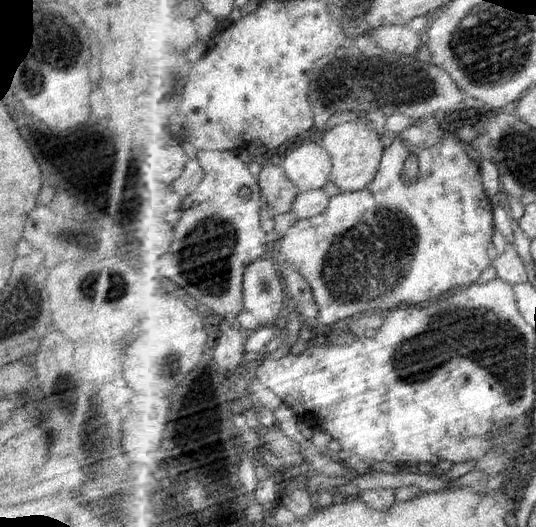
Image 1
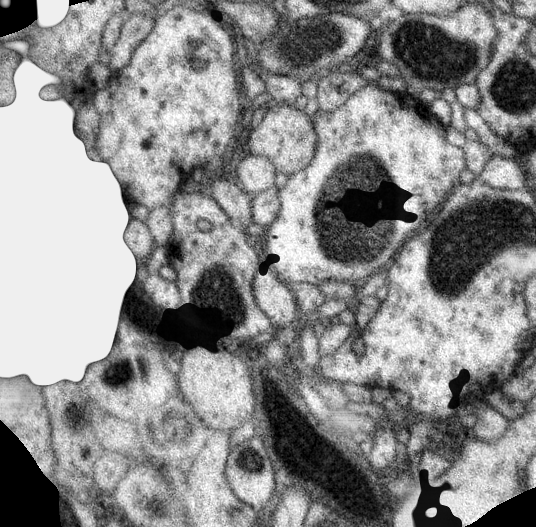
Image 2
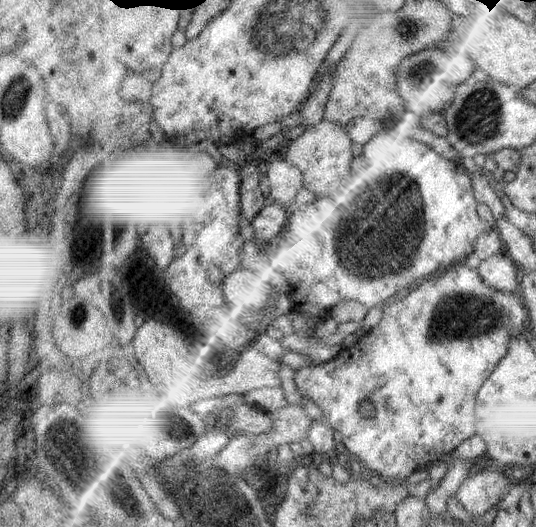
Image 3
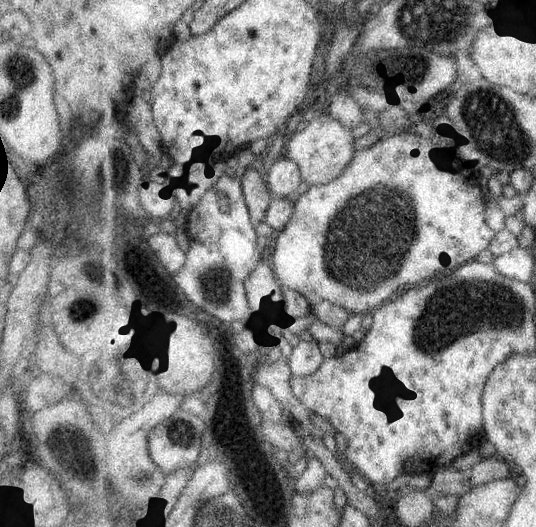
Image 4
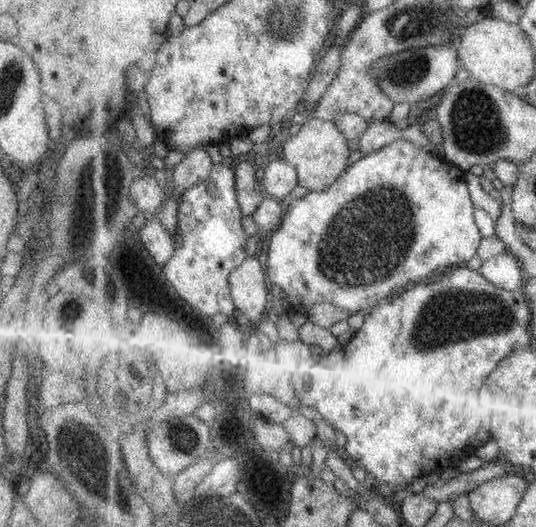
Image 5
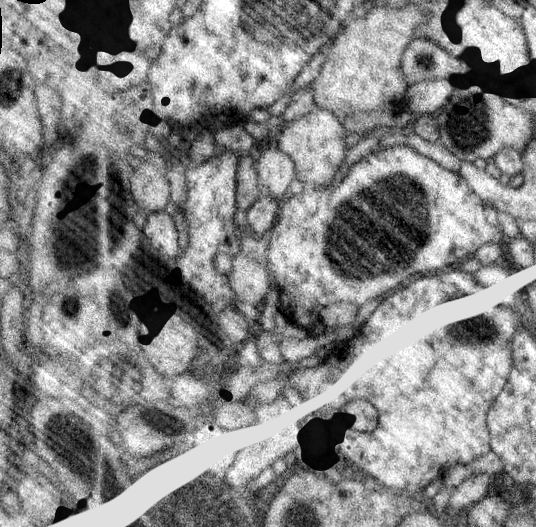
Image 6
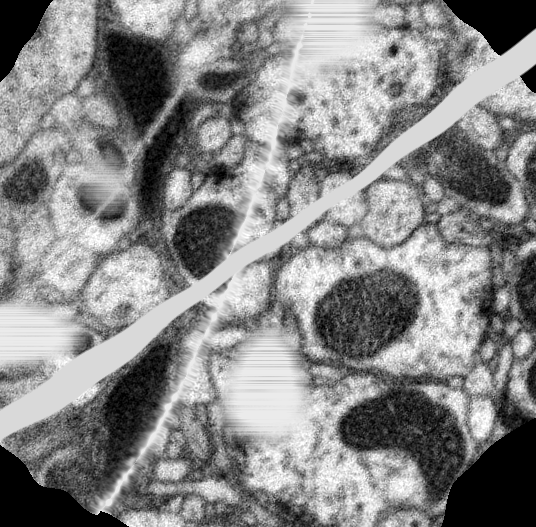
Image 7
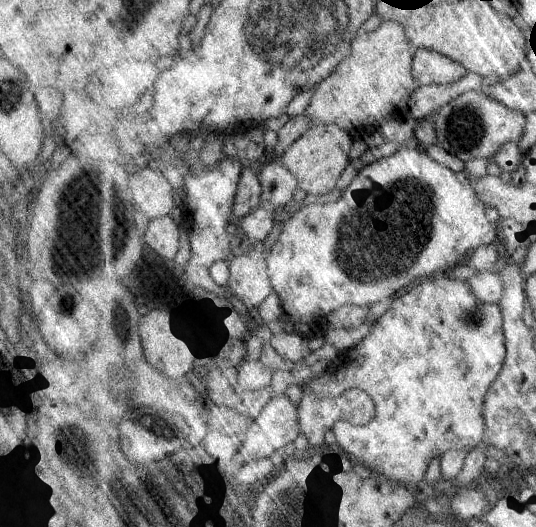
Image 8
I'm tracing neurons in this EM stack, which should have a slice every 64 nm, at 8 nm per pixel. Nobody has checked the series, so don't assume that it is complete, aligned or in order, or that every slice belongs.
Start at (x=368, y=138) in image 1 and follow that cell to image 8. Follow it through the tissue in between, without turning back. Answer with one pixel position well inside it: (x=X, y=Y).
(x=319, y=157)

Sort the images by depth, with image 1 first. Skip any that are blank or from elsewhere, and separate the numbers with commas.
1, 7, 2, 4, 5, 3, 6, 8

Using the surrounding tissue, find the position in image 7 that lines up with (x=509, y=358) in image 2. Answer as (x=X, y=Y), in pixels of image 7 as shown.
(x=326, y=523)

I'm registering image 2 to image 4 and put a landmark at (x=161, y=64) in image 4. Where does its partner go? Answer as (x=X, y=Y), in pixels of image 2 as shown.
(x=93, y=112)

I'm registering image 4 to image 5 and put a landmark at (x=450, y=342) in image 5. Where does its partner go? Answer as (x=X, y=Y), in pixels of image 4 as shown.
(x=454, y=337)

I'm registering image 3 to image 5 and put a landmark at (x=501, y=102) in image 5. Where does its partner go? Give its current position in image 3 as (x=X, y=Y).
(x=513, y=99)

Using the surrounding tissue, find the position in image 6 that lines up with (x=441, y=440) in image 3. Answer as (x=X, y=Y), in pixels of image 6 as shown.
(x=450, y=455)

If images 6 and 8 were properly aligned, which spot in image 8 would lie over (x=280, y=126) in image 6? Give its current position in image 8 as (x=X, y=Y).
(x=286, y=138)

